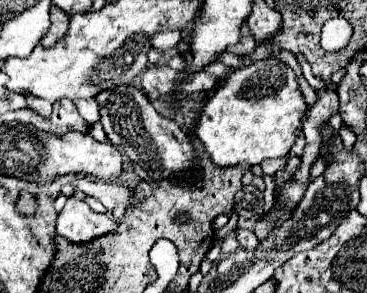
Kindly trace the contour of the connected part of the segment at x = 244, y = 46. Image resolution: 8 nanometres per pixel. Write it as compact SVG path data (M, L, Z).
M242 24L240 30L242 30L242 38L240 38L240 42L234 44L234 46L228 46L228 52L236 54L236 56L246 56L246 54L250 54L250 52L256 48L256 38L252 36L252 32L248 30L246 24Z

